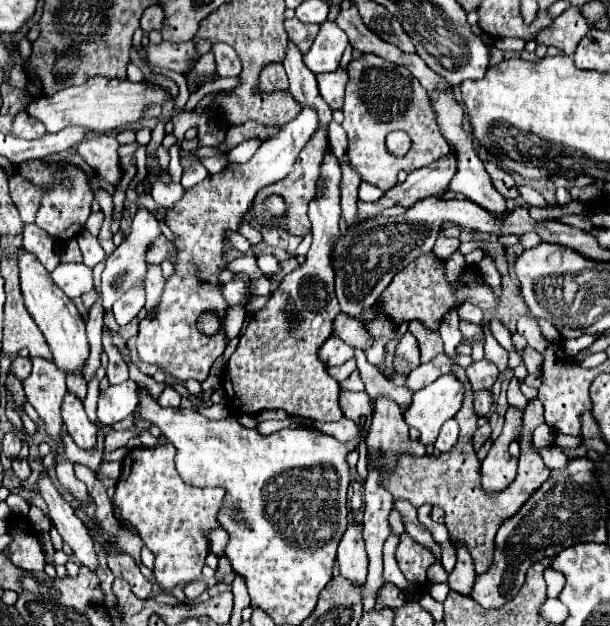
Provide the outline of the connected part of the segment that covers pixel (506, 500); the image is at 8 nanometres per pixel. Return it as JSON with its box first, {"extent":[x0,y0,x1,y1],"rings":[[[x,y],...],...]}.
{"extent":[386,365,550,565],"rings":[[[452,365],[450,373],[454,373],[464,387],[464,401],[462,401],[460,411],[454,417],[460,425],[460,437],[458,437],[456,445],[448,453],[442,453],[438,457],[434,457],[434,455],[424,455],[424,457],[404,455],[404,457],[400,457],[396,471],[386,479],[386,487],[394,497],[408,499],[414,507],[420,507],[424,503],[442,507],[446,513],[444,523],[450,531],[450,537],[454,541],[458,539],[468,549],[474,563],[488,563],[490,565],[492,553],[494,553],[494,537],[496,537],[500,523],[504,519],[508,519],[508,515],[516,513],[518,507],[522,503],[526,503],[528,495],[532,491],[536,491],[536,487],[540,487],[540,483],[544,483],[544,479],[548,479],[548,475],[550,475],[550,469],[544,465],[544,461],[540,459],[540,455],[536,453],[536,449],[532,445],[533,431],[538,425],[545,422],[544,407],[538,399],[534,399],[524,411],[523,433],[522,437],[518,439],[518,443],[520,443],[518,475],[516,475],[514,483],[510,483],[510,487],[506,487],[500,495],[486,495],[480,489],[480,461],[476,457],[476,451],[472,449],[472,435],[478,427],[476,425],[478,415],[474,413],[474,403],[472,403],[474,391],[472,391],[472,385],[466,377],[466,371],[460,365]]]}

